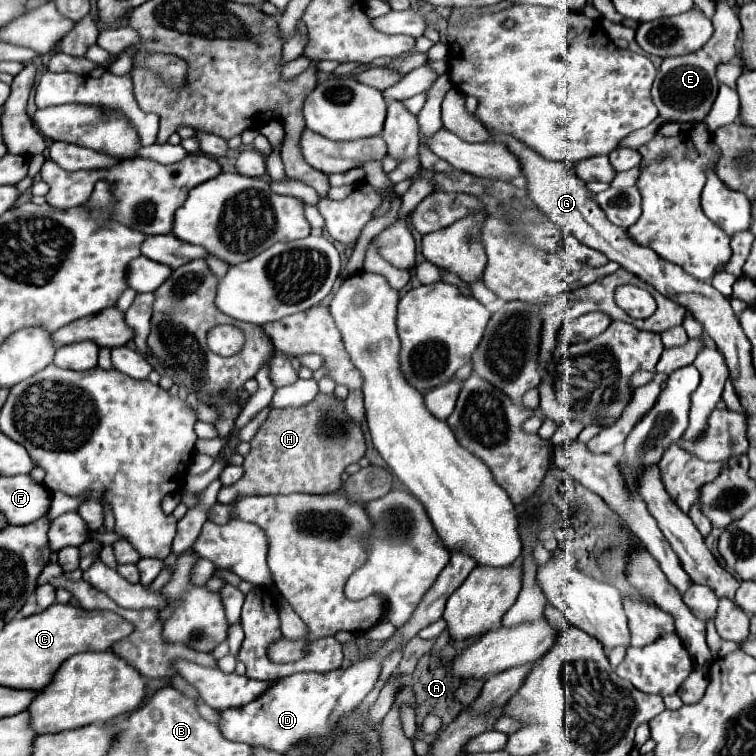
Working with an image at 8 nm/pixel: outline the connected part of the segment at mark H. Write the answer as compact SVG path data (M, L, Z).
M318 394L312 402L298 408L274 408L268 418L262 422L254 438L250 440L250 452L244 456L244 476L232 484L222 486L218 492L218 502L230 504L238 494L254 496L254 494L330 494L342 486L342 472L348 464L358 462L366 454L366 442L362 428L346 414L344 400L334 394Z

